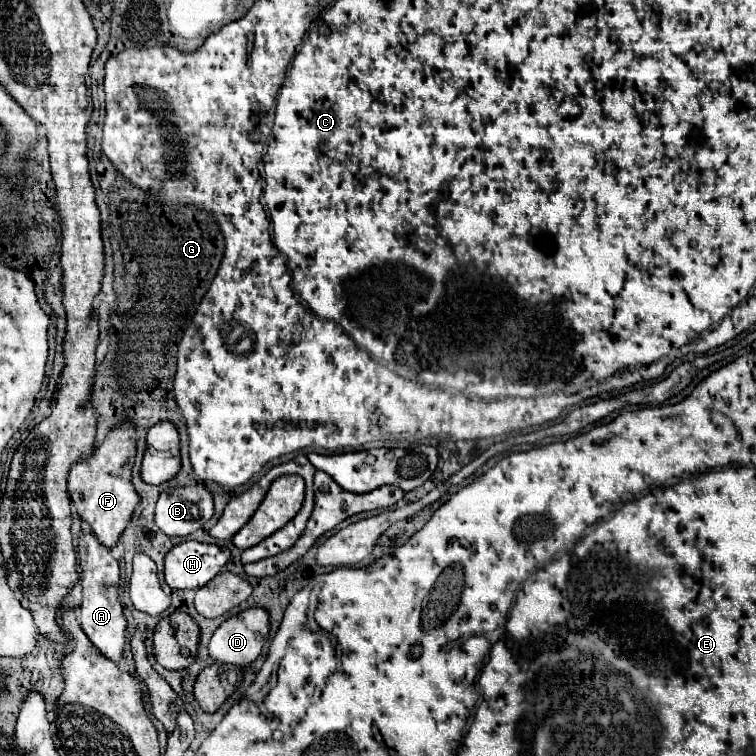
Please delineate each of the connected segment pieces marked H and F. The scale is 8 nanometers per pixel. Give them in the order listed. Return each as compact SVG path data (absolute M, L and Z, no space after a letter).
M183 542L165 556L165 582L173 590L201 588L215 578L229 560L229 550L217 544Z
M125 422L113 428L105 442L95 448L95 452L77 462L69 472L69 496L81 520L85 520L97 540L105 548L113 548L119 542L119 536L127 528L135 506L139 504L139 494L131 484L131 468L135 458L135 434L133 428Z

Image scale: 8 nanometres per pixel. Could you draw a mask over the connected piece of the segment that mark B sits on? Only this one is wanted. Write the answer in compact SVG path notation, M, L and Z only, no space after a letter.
M203 486L167 488L155 508L155 524L167 536L189 536L213 516L213 498Z

